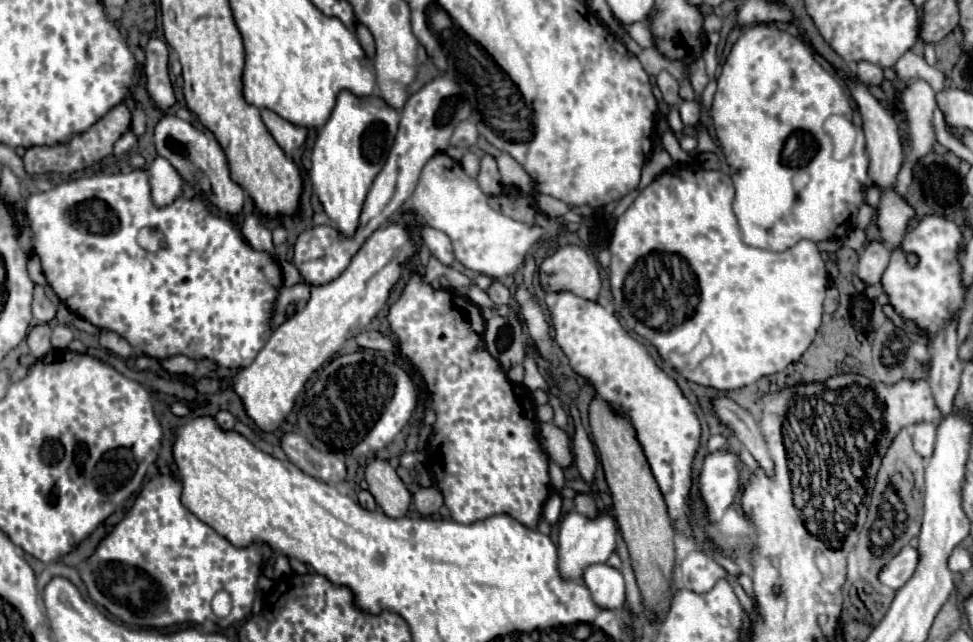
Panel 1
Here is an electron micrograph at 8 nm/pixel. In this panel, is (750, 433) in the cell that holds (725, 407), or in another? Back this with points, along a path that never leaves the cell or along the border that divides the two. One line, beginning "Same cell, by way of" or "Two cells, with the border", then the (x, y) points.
Same cell, by way of (729, 415), (749, 434)

